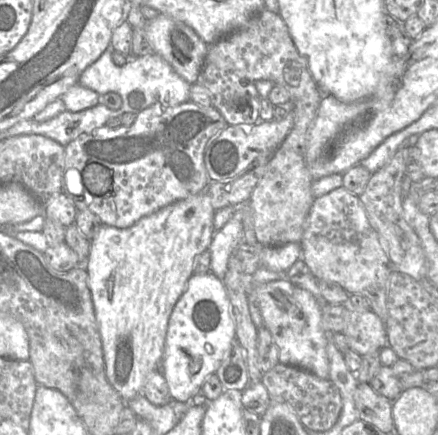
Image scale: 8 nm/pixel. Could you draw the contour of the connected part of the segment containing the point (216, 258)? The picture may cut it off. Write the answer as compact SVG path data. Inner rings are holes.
M236 208L230 220L213 235L209 246L211 253L210 272L223 281L229 259L243 242L241 213Z

